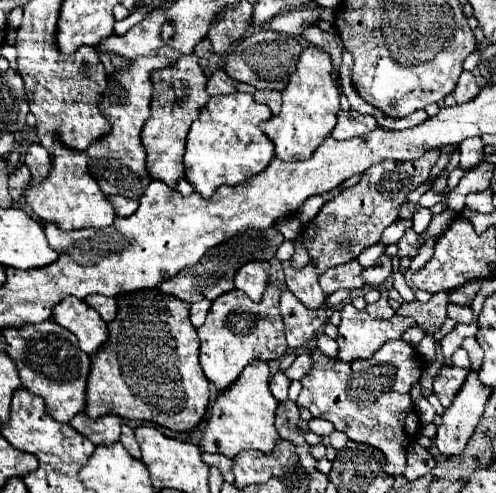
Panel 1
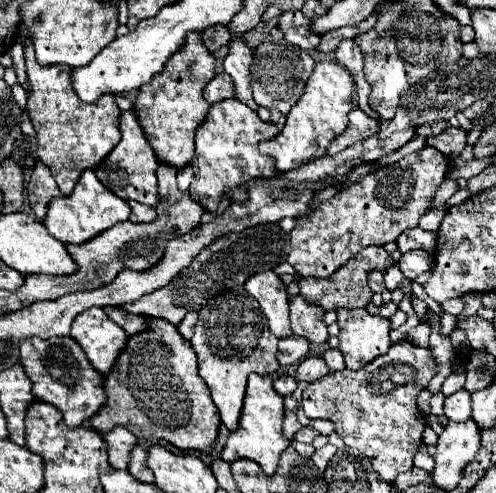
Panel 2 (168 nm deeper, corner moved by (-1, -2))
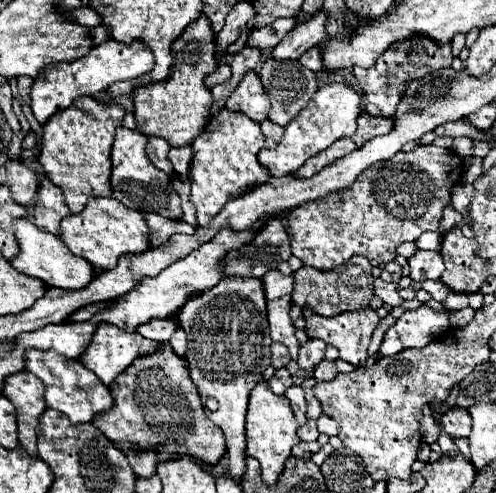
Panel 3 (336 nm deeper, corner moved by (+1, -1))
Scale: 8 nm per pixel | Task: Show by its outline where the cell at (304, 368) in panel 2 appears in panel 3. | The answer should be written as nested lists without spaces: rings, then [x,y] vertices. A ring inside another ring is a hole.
[[[323,359],[321,365],[313,371],[313,377],[315,377],[317,381],[331,381],[335,375],[337,375],[335,361],[327,361],[327,359]]]

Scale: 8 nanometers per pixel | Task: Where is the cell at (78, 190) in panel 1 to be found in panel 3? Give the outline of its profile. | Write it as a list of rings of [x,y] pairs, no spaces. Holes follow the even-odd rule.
[[[91,197],[87,207],[79,215],[69,215],[63,219],[61,231],[61,237],[65,245],[71,249],[71,253],[87,259],[97,269],[113,269],[117,267],[117,259],[123,253],[143,253],[151,247],[151,229],[147,227],[143,213],[127,209],[117,199]]]

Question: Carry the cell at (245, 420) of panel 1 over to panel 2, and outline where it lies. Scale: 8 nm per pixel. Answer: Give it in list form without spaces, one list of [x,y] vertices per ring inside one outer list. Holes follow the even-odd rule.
[[[253,372],[247,382],[247,396],[243,402],[243,416],[239,416],[239,428],[235,432],[229,432],[221,458],[225,462],[233,462],[237,458],[251,458],[263,468],[263,472],[273,474],[277,470],[281,452],[289,446],[289,442],[281,434],[281,420],[283,420],[283,396],[279,396],[273,390],[273,378],[269,374],[261,376]]]

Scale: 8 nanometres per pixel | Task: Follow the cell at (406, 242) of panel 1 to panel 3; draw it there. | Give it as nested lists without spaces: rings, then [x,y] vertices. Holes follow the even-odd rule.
[[[417,251],[411,259],[411,279],[425,281],[425,279],[439,279],[445,271],[445,263],[439,251]]]

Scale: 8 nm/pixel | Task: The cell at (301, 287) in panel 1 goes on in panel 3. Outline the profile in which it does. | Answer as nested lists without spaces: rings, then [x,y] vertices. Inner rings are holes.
[[[309,339],[307,343],[301,345],[301,353],[297,359],[297,365],[305,371],[311,373],[325,357],[325,343],[321,339]]]

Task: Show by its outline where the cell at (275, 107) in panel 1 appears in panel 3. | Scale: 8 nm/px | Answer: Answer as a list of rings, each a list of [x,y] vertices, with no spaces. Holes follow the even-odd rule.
[[[263,121],[261,131],[263,131],[263,135],[267,135],[267,137],[271,137],[275,141],[279,141],[283,137],[283,127],[279,127],[279,125],[271,123],[271,121]]]

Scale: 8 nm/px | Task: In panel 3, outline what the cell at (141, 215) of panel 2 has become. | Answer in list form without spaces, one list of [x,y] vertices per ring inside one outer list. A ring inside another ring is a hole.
[[[147,213],[145,219],[147,219],[147,225],[151,227],[151,247],[163,245],[175,233],[193,233],[195,231],[185,221],[171,221],[157,213]]]

